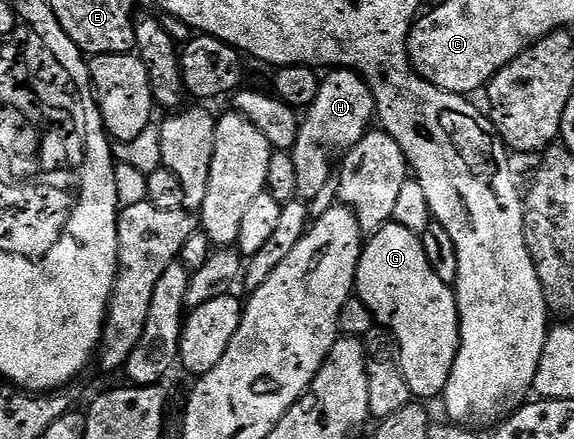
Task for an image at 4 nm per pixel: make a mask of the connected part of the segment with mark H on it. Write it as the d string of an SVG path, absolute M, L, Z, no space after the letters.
M332 68L321 77L318 96L314 96L314 104L310 104L303 115L296 143L290 151L294 160L296 193L301 199L311 200L318 195L334 172L332 157L336 150L344 152L358 144L376 117L376 101L361 74L355 70Z

